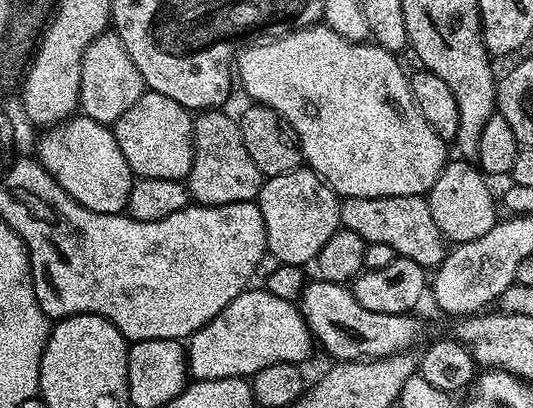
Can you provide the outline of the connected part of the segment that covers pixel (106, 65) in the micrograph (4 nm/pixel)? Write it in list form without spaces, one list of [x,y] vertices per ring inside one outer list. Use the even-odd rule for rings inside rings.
[[[105,31],[86,47],[82,55],[82,79],[80,80],[79,112],[83,116],[94,119],[98,123],[111,126],[146,91],[146,86],[138,67],[134,67],[134,59],[126,51],[122,39],[114,31]]]

